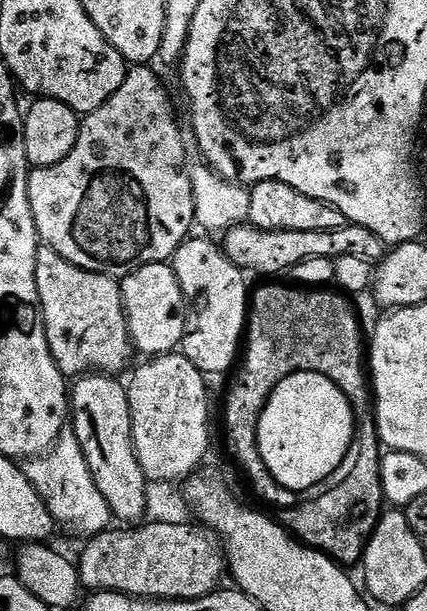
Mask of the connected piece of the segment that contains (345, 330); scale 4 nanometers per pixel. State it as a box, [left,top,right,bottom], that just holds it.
[224,284,386,568]

